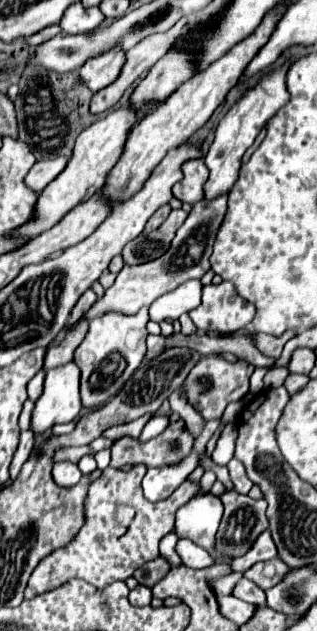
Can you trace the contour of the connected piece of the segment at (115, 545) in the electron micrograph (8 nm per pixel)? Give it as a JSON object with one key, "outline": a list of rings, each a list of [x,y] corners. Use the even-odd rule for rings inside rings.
{"outline":[[[136,464],[128,472],[106,468],[100,472],[98,478],[94,478],[94,482],[88,488],[88,496],[84,500],[86,522],[82,530],[78,530],[74,540],[70,540],[66,546],[42,558],[42,562],[30,576],[30,582],[24,592],[26,598],[34,598],[38,594],[54,590],[58,584],[64,584],[72,578],[80,578],[98,588],[104,588],[116,580],[130,578],[142,564],[158,558],[158,542],[162,540],[162,536],[174,530],[176,510],[200,494],[200,482],[184,480],[178,486],[178,490],[174,490],[172,496],[168,496],[166,500],[148,502],[142,496],[140,486],[144,474],[146,466]],[[122,506],[132,506],[134,518],[126,520],[116,518],[116,512]]]}

